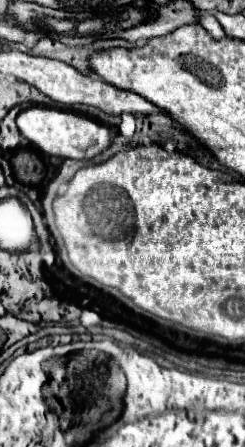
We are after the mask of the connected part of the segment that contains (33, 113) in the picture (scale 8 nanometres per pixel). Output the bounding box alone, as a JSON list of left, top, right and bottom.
[16,105,112,159]

